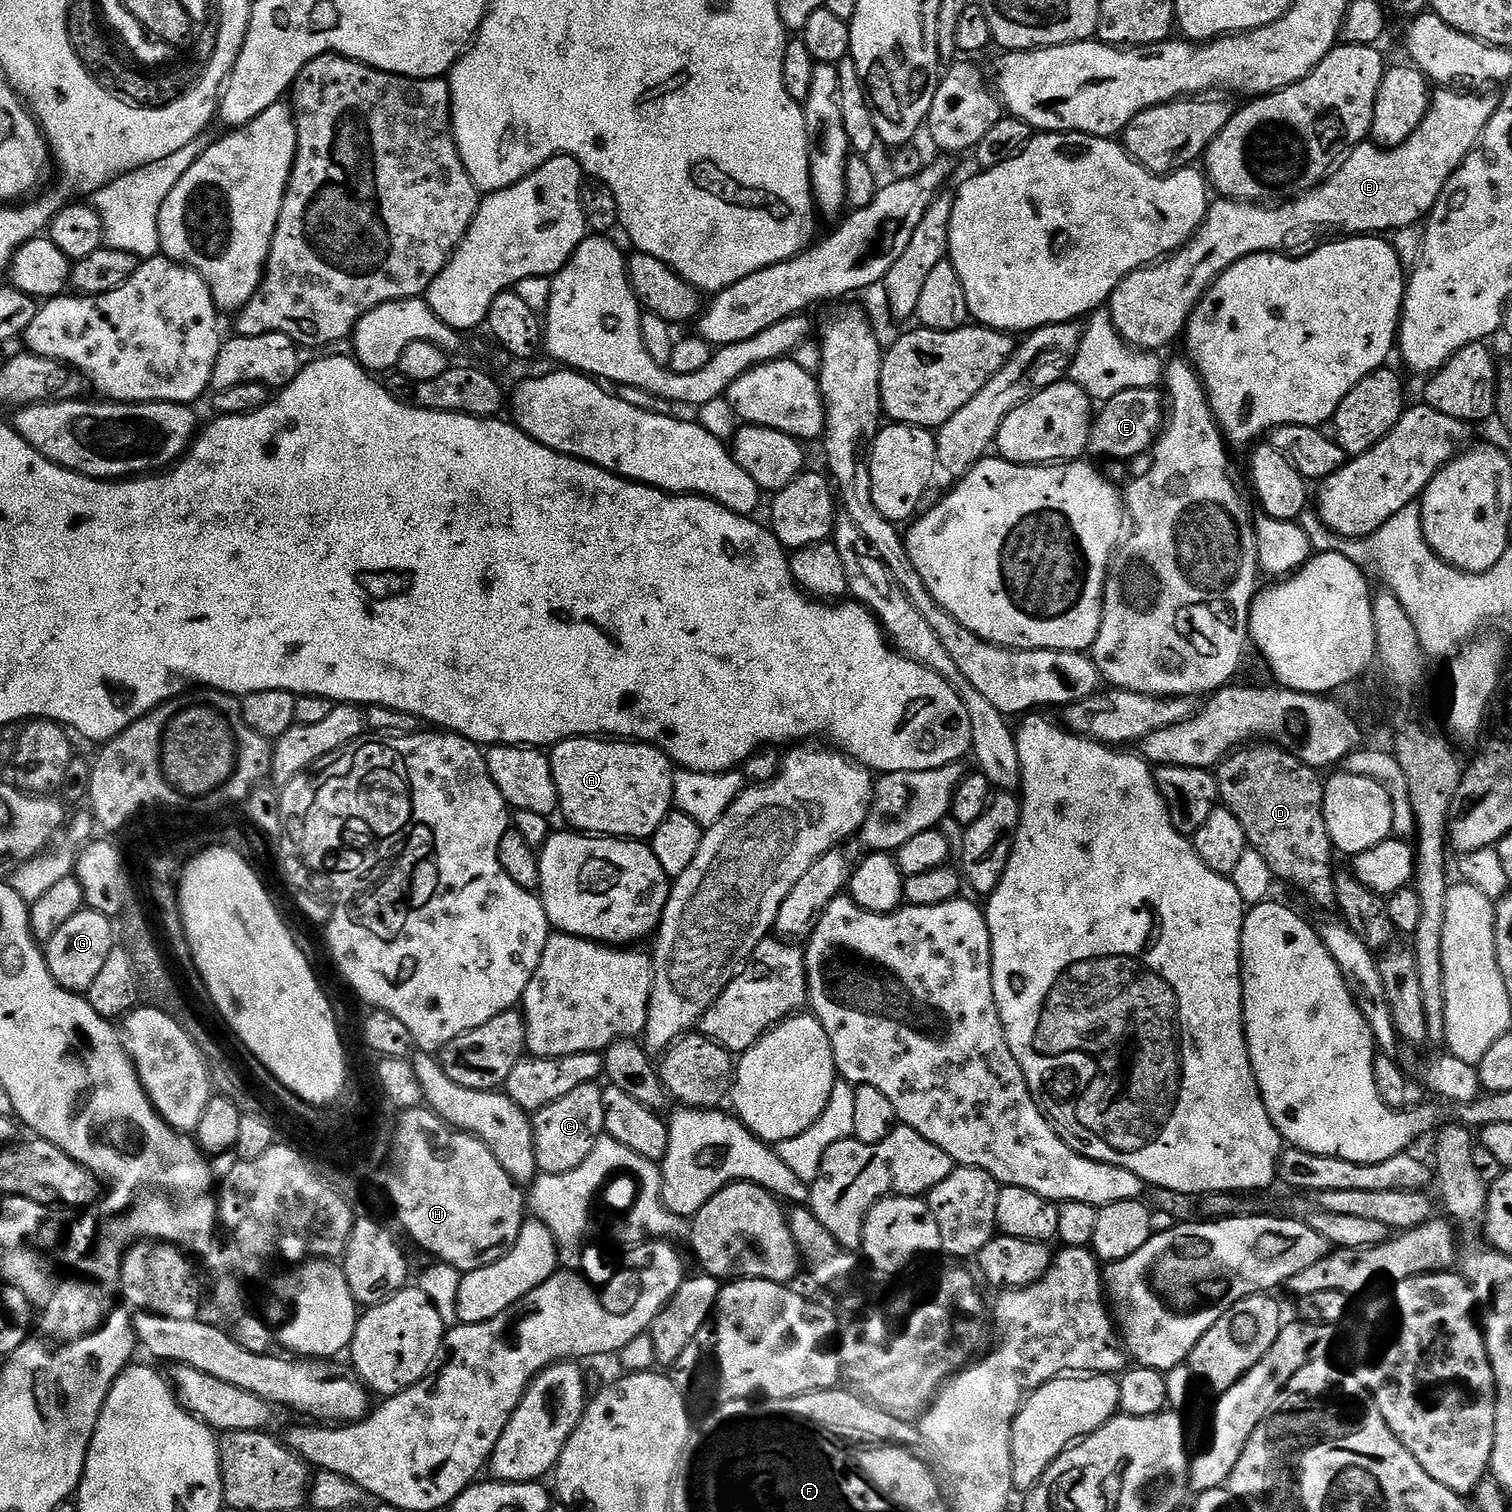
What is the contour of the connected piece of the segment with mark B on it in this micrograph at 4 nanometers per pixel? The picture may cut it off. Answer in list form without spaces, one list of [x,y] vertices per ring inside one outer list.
[[[1440,90],[1433,95],[1432,107],[1428,109],[1426,118],[1422,118],[1422,122],[1418,126],[1418,130],[1414,130],[1414,134],[1410,134],[1410,138],[1406,138],[1406,142],[1402,142],[1402,146],[1397,148],[1378,148],[1369,146],[1367,143],[1358,145],[1356,149],[1349,152],[1347,156],[1341,159],[1338,167],[1329,175],[1328,179],[1323,180],[1317,188],[1311,188],[1309,192],[1305,192],[1303,196],[1297,196],[1291,202],[1280,202],[1275,206],[1268,204],[1248,204],[1245,200],[1229,200],[1227,198],[1216,198],[1208,205],[1208,212],[1204,215],[1204,220],[1200,224],[1200,229],[1194,233],[1192,239],[1188,241],[1184,247],[1179,248],[1177,252],[1171,256],[1155,263],[1148,265],[1147,268],[1137,268],[1131,272],[1126,278],[1122,278],[1122,282],[1118,282],[1116,289],[1112,291],[1110,301],[1110,311],[1112,313],[1112,321],[1114,326],[1120,331],[1120,336],[1131,344],[1133,348],[1141,350],[1161,350],[1167,346],[1171,340],[1181,339],[1182,333],[1188,325],[1188,319],[1192,316],[1192,311],[1199,304],[1200,299],[1204,297],[1210,285],[1217,280],[1221,274],[1230,266],[1234,266],[1234,262],[1238,262],[1247,256],[1253,256],[1256,252],[1275,252],[1292,248],[1295,244],[1300,244],[1303,240],[1312,240],[1316,236],[1316,232],[1336,232],[1332,234],[1343,234],[1345,237],[1350,236],[1366,236],[1369,234],[1391,234],[1397,228],[1405,228],[1411,224],[1420,224],[1431,213],[1432,207],[1438,202],[1438,198],[1442,194],[1442,190],[1446,186],[1446,182],[1452,175],[1464,165],[1464,160],[1473,152],[1480,143],[1480,135],[1484,133],[1484,128],[1490,122],[1490,118],[1496,112],[1497,101],[1483,100],[1480,94],[1465,94],[1460,90]]]

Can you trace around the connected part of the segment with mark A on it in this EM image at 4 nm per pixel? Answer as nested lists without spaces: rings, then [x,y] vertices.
[[[570,736],[567,740],[551,745],[550,759],[552,762],[552,773],[554,774],[554,786],[560,799],[558,805],[559,815],[564,815],[564,820],[569,829],[585,834],[599,834],[601,836],[615,836],[617,838],[631,838],[643,841],[650,838],[656,832],[658,826],[665,820],[669,812],[673,811],[672,803],[672,778],[674,775],[674,764],[667,754],[661,752],[655,744],[647,742],[629,742],[624,738],[597,738],[594,736]]]

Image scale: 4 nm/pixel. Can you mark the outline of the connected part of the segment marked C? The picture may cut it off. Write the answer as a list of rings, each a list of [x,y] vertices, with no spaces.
[[[599,1083],[574,1086],[566,1098],[550,1102],[539,1108],[532,1116],[532,1141],[536,1147],[536,1167],[544,1174],[566,1174],[586,1158],[590,1150],[605,1135],[604,1130],[604,1088]]]

